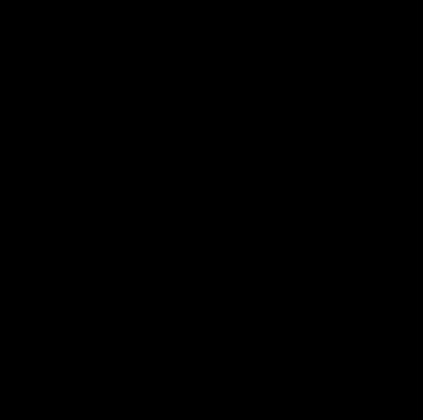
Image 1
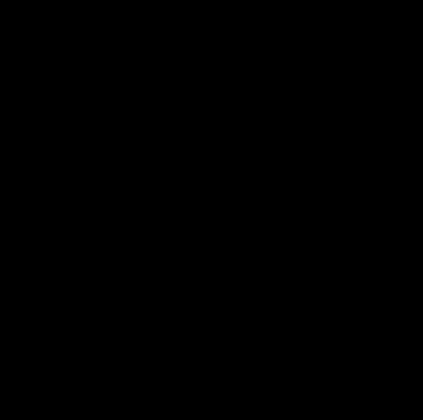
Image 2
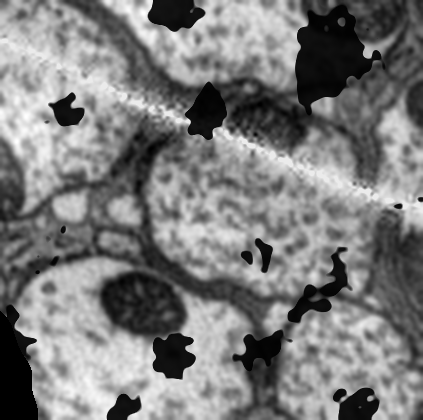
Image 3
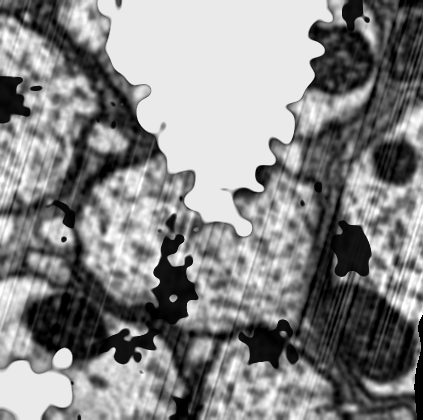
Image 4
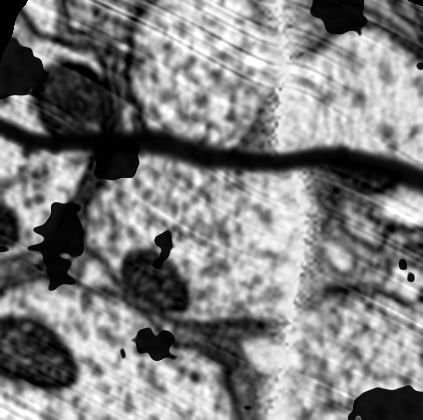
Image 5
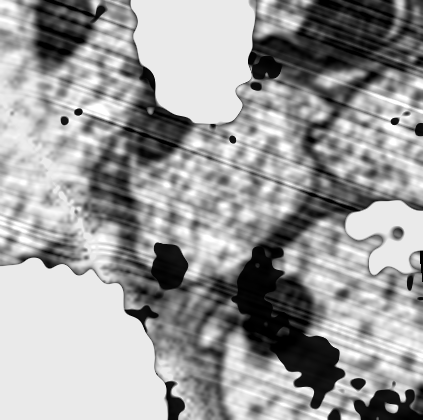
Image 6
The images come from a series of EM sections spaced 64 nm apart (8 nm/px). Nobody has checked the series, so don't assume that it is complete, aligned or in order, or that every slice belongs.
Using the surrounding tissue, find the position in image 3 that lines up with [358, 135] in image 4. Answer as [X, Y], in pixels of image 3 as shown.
[398, 82]

